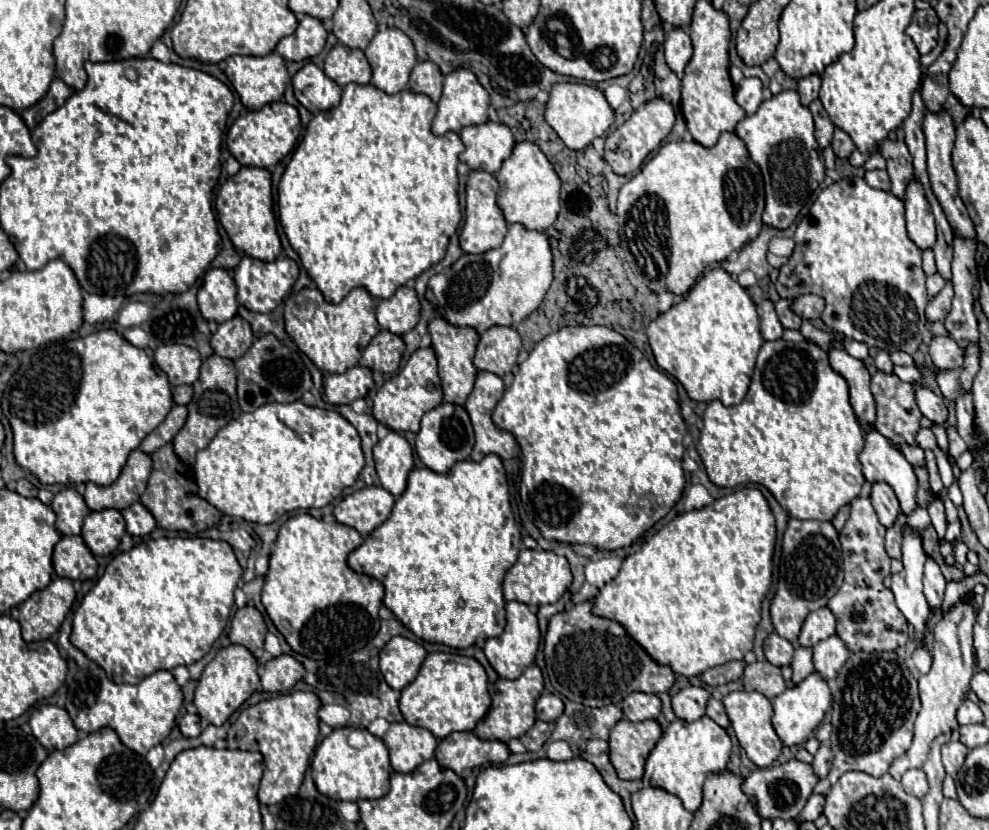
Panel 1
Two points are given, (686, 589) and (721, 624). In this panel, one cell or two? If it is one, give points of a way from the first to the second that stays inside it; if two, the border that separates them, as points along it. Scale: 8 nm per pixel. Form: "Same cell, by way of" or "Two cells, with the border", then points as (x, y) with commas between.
Same cell, by way of (686, 608), (706, 622)

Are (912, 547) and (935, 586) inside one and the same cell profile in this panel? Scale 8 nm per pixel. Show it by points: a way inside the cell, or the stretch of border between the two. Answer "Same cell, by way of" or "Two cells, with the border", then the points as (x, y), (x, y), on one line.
Two cells, with the border (928, 557), (924, 565), (922, 583), (924, 586), (925, 598), (929, 603), (930, 609), (932, 609)

